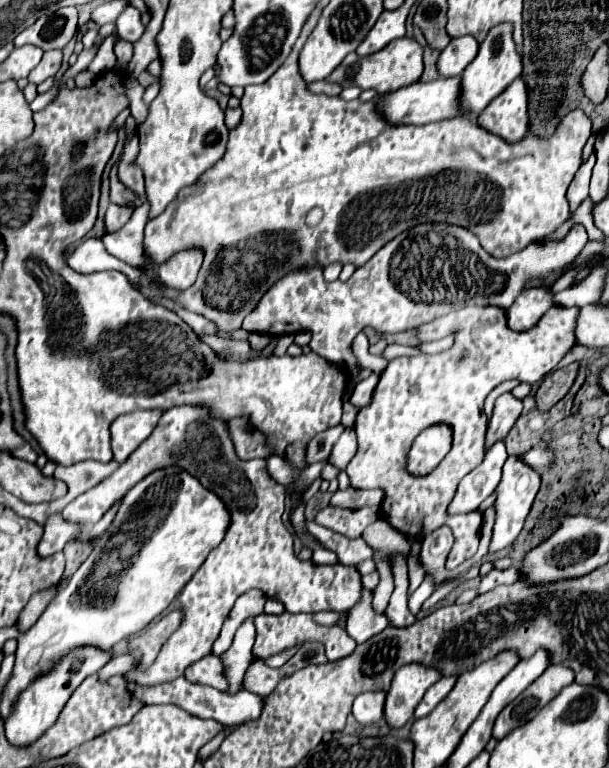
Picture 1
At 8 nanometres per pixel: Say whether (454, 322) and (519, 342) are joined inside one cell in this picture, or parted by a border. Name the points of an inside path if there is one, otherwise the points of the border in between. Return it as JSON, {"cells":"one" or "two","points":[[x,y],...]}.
{"cells":"one","points":[[467,324],[493,340]]}

